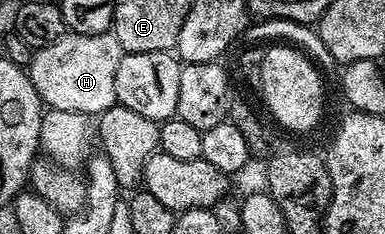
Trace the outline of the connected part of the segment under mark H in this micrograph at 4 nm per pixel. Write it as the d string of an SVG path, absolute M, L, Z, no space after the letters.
M114 33L106 35L65 34L53 45L38 48L31 56L29 74L40 99L52 111L72 111L88 117L98 117L102 111L116 106L115 86L117 85L117 65L121 65L125 52Z

